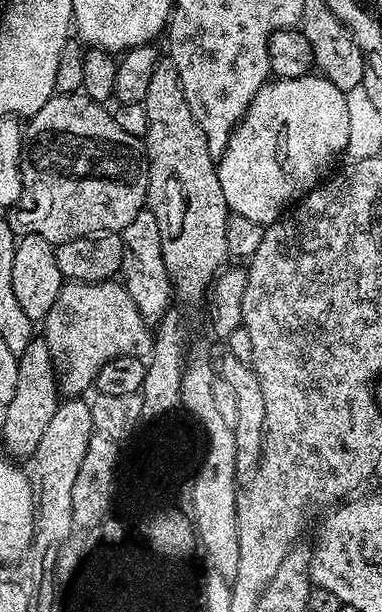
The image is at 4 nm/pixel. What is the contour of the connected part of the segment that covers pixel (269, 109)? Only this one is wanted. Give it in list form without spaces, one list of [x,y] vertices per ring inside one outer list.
[[[310,72],[302,78],[279,78],[266,82],[246,108],[219,158],[217,175],[223,184],[223,194],[230,211],[262,224],[276,222],[330,173],[329,165],[338,161],[333,152],[345,154],[350,129],[345,91],[335,88],[331,80]]]

